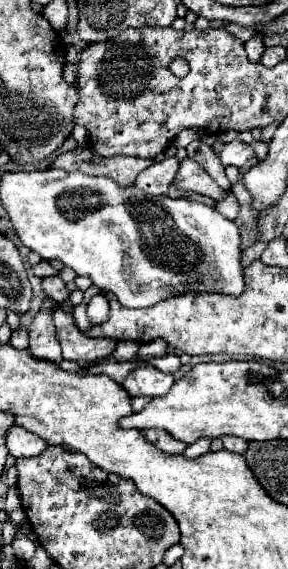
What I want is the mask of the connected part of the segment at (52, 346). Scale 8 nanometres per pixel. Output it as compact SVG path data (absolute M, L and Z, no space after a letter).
M45 298L39 312L35 314L31 326L29 326L29 350L35 358L51 360L59 364L63 360L59 340L55 336L55 324L53 324L53 312L55 312L55 300Z

